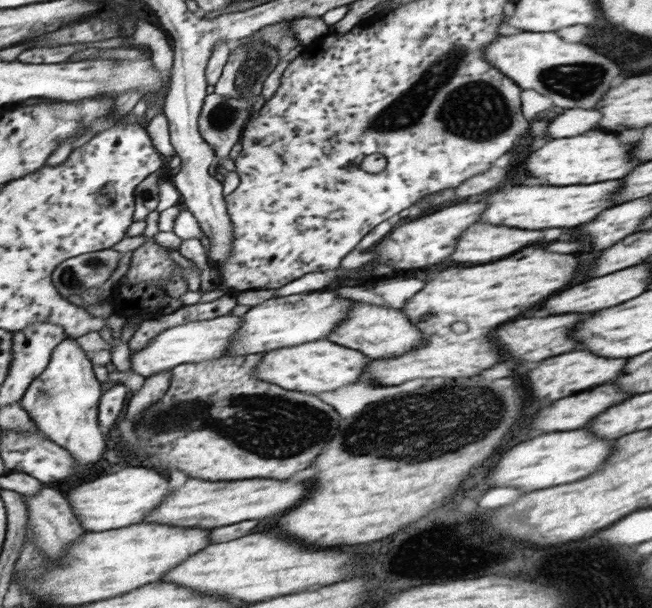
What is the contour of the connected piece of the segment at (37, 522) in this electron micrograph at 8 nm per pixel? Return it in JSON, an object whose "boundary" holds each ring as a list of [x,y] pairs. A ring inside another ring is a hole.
{"boundary":[[[46,484],[46,487],[36,495],[26,496],[30,522],[28,528],[36,534],[38,546],[52,558],[64,558],[70,551],[70,545],[80,537],[84,537],[87,531],[83,528],[82,522],[73,512],[72,504],[65,492],[60,491],[56,485]]]}

